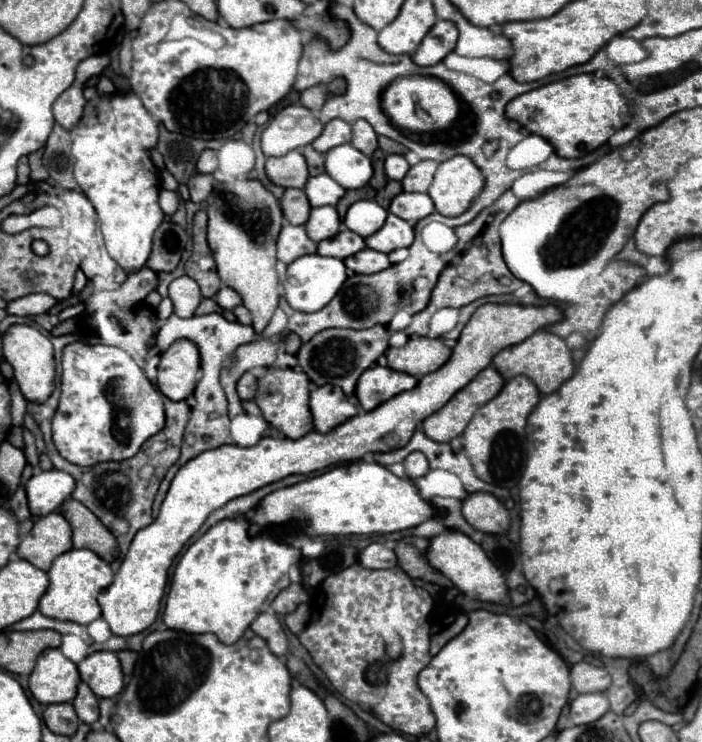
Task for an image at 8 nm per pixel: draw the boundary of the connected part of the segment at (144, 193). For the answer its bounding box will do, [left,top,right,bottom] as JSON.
[73,94,163,272]

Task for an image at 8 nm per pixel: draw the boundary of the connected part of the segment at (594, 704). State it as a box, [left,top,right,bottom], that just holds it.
[569,694,609,724]

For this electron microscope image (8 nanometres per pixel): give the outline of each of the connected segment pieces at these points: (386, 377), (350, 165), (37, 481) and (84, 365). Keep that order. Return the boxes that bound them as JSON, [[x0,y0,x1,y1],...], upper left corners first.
[[355,366,417,410],[325,144,373,190],[25,470,75,518],[53,342,165,466]]

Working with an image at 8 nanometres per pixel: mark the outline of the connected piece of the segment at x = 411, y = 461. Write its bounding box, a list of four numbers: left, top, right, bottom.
[403,452,429,478]

